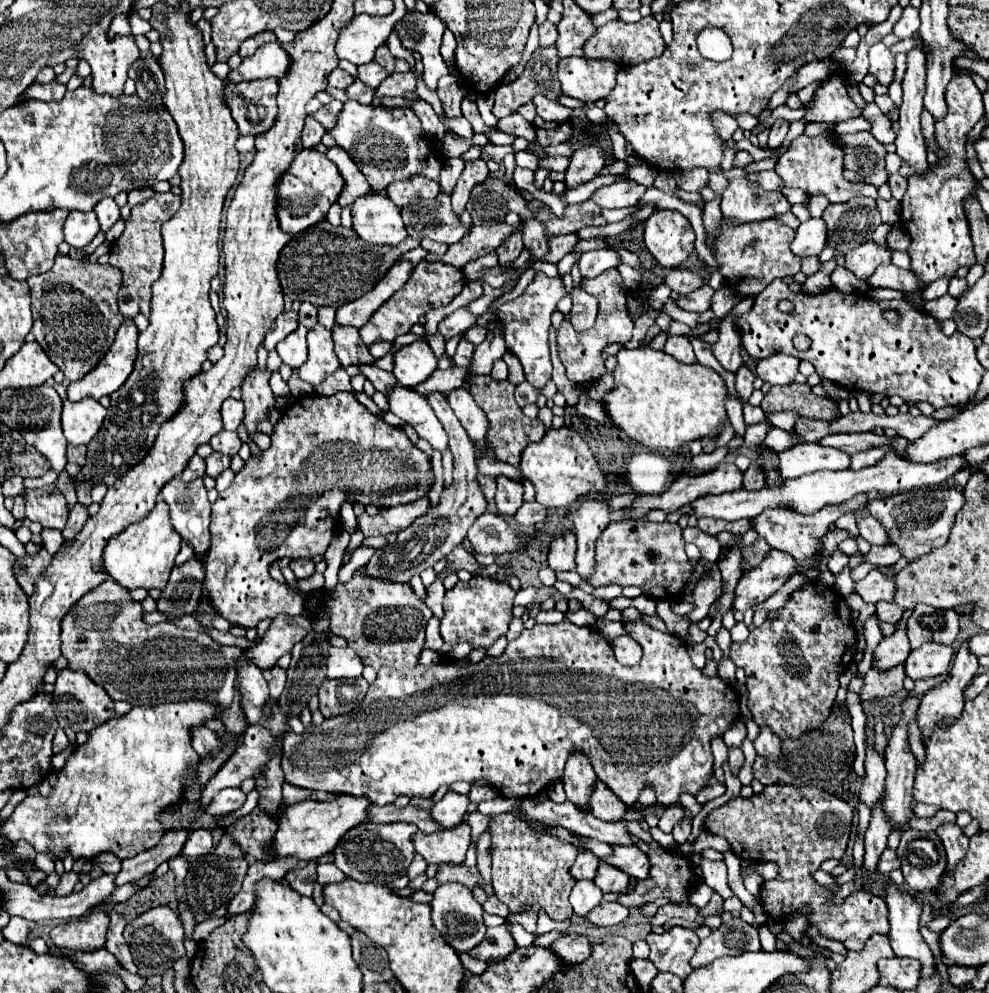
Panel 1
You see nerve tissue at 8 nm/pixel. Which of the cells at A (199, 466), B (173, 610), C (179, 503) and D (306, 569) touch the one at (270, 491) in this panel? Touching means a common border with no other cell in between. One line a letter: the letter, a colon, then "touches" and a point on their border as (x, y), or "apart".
A: apart
B: touches (204, 575)
C: touches (209, 532)
D: touches (301, 557)

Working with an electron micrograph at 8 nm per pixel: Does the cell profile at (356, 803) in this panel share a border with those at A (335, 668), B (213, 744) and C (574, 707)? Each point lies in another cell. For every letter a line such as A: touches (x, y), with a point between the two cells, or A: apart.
A: apart
B: apart
C: touches (357, 796)

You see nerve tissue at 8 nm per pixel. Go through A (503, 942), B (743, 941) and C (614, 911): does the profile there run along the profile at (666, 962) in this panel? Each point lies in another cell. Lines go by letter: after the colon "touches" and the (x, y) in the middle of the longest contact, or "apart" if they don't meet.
A: apart
B: touches (693, 955)
C: apart

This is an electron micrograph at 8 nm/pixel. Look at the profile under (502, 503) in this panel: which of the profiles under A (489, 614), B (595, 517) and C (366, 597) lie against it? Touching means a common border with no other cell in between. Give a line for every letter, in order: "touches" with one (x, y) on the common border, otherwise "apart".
A: apart
B: apart
C: apart

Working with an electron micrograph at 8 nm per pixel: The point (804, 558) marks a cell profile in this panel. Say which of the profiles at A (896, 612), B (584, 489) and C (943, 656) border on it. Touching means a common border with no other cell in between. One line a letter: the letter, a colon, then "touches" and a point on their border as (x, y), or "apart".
A: apart
B: apart
C: apart

